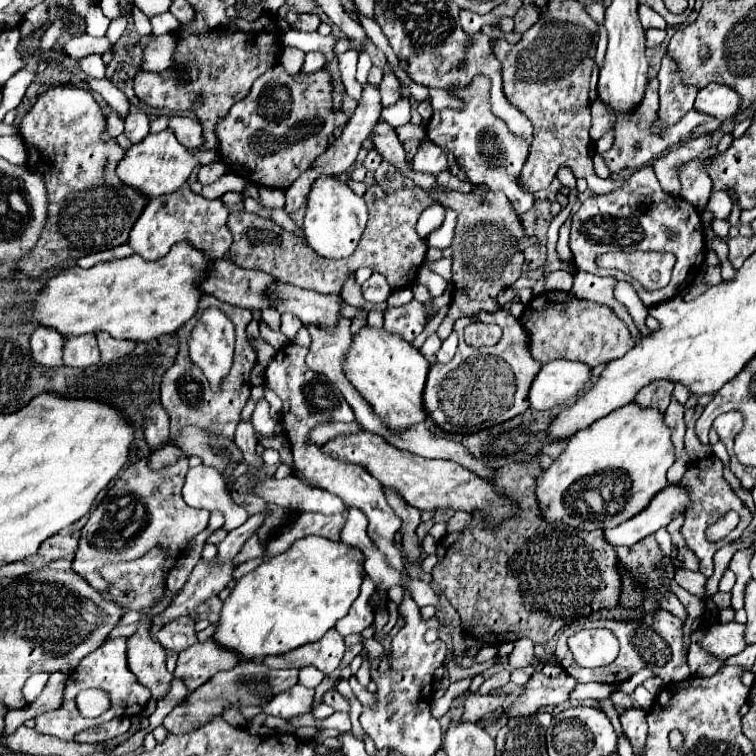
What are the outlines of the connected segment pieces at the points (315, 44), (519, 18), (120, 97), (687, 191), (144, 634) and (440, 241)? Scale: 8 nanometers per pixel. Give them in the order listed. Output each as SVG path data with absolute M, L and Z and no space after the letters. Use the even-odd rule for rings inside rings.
M288 30L286 34L284 34L284 38L282 38L282 44L284 44L284 46L294 46L294 48L300 48L300 50L304 50L304 52L320 52L320 54L326 56L328 62L336 56L336 52L334 52L336 38L334 38L332 34L322 36L322 34L318 34L318 32L306 34L306 32L298 32L298 30Z
M523 5L514 17L514 32L524 33L540 18L540 13L532 5Z
M88 78L86 82L88 82L88 86L90 86L94 92L98 92L120 116L126 116L126 114L128 114L128 110L130 110L128 98L126 98L124 92L118 90L110 80L106 80L106 78Z
M710 148L700 158L692 160L692 162L686 162L686 168L680 176L682 198L686 198L698 212L702 212L706 208L706 202L708 202L710 192L712 192L710 176L706 172L702 172L702 162L712 154L716 154L716 148Z
M142 616L134 636L126 638L126 654L130 672L134 672L138 682L150 688L152 696L158 700L168 692L172 674L166 670L168 652L162 650L160 642L152 638L150 628L152 620L148 616Z
M445 207L445 218L440 226L440 230L436 230L434 234L430 234L430 238L426 238L430 248L448 248L454 236L454 226L456 226L456 212Z

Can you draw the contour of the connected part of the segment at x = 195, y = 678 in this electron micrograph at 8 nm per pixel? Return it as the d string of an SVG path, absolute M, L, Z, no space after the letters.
M208 638L206 642L196 642L178 654L174 676L182 678L192 692L208 682L216 672L230 670L238 662L240 656L234 650L216 644L214 638Z

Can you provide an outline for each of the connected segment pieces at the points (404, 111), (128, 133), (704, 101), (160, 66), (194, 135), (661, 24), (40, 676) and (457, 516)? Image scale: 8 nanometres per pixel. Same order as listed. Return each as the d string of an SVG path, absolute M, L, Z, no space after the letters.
M400 99L393 106L383 107L381 117L393 128L407 124L411 119L410 101L408 99Z
M132 110L126 118L124 118L124 136L132 142L138 144L148 136L150 130L150 120L144 112L140 110Z
M708 84L704 86L694 102L696 110L702 110L704 114L710 114L716 120L724 120L736 114L736 110L740 108L742 98L738 98L738 94L734 94L734 90L730 90L730 86L722 86L722 84Z
M164 34L164 36L154 36L146 50L144 50L144 62L142 62L142 70L150 70L150 72L160 72L172 66L172 54L174 54L174 46L176 46L178 36L176 34Z
M170 116L168 126L186 148L196 148L202 144L202 126L196 120L190 120L186 116Z
M640 4L640 6L638 6L638 14L640 14L640 22L642 22L644 30L648 30L648 28L666 28L666 26L668 26L666 20L660 18L660 14L654 12L654 10L652 10L650 6L646 6L646 4Z
M38 673L26 681L22 690L26 702L33 702L41 694L49 677L47 673Z
M457 511L447 523L447 532L462 532L471 522L471 515L467 512Z

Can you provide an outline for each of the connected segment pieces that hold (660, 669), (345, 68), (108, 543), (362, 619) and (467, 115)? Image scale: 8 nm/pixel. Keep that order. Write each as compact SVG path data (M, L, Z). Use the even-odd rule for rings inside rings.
M658 610L652 620L650 616L646 616L642 622L592 622L592 628L608 628L612 630L612 634L618 638L620 642L620 654L618 658L602 668L582 668L574 662L570 648L564 644L566 638L572 634L570 630L564 630L558 638L558 646L554 650L554 654L558 656L558 660L562 662L564 670L576 678L578 682L606 682L606 684L616 684L616 682L624 682L628 680L632 674L636 674L642 668L652 670L656 676L660 676L664 680L664 684L674 684L674 682L682 682L686 678L690 678L690 668L688 668L688 658L686 658L686 648L684 648L684 624L682 620L678 620L674 614L670 614L668 610Z
M348 50L348 52L338 54L338 66L340 66L344 90L346 90L352 98L360 100L362 86L360 86L358 80L356 80L356 62L358 62L358 52L356 52L356 50Z
M146 458L130 464L120 476L120 480L106 492L98 508L92 512L88 524L82 528L80 546L72 564L74 572L84 576L90 586L102 592L108 584L100 578L98 568L106 562L138 558L158 544L166 546L168 550L174 550L176 554L182 554L192 536L196 536L208 526L210 518L210 512L192 508L182 500L180 490L186 472L188 458L178 460L178 464L166 467L160 472L150 470L146 466ZM144 498L148 498L150 502L144 502Z
M366 578L364 584L362 584L362 590L360 590L360 596L352 604L350 612L344 618L340 618L336 622L336 626L334 626L342 636L348 636L348 634L354 634L354 632L362 632L364 628L372 626L372 622L374 622L374 610L368 604L368 598L370 598L370 594L374 590L376 590L374 582L370 582L370 578Z
M474 76L468 88L448 90L452 96L464 102L464 108L436 110L426 126L426 134L434 144L442 146L442 150L454 154L460 170L470 182L484 182L490 186L490 190L504 192L512 202L514 210L518 214L524 214L534 206L534 196L518 180L522 174L522 166L526 164L528 158L526 138L510 132L506 122L502 122L498 116L492 114L488 88L490 88L490 80L486 76Z

